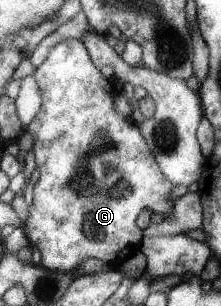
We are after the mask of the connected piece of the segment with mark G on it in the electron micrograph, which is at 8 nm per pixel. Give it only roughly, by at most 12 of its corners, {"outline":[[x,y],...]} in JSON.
{"outline":[[81,39],[43,93],[22,230],[47,270],[119,266],[175,187]]}

